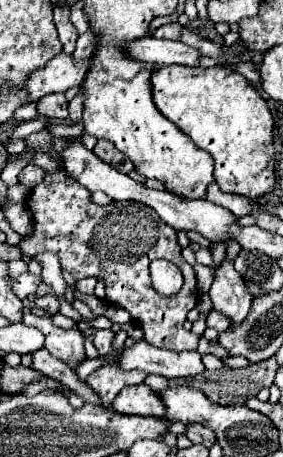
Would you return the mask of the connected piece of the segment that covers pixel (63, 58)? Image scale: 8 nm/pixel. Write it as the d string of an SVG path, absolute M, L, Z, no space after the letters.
M59 53L43 69L35 71L27 79L25 89L29 93L29 101L39 101L47 93L59 93L67 91L69 87L81 85L87 71L89 71L89 61L73 63L71 55Z

